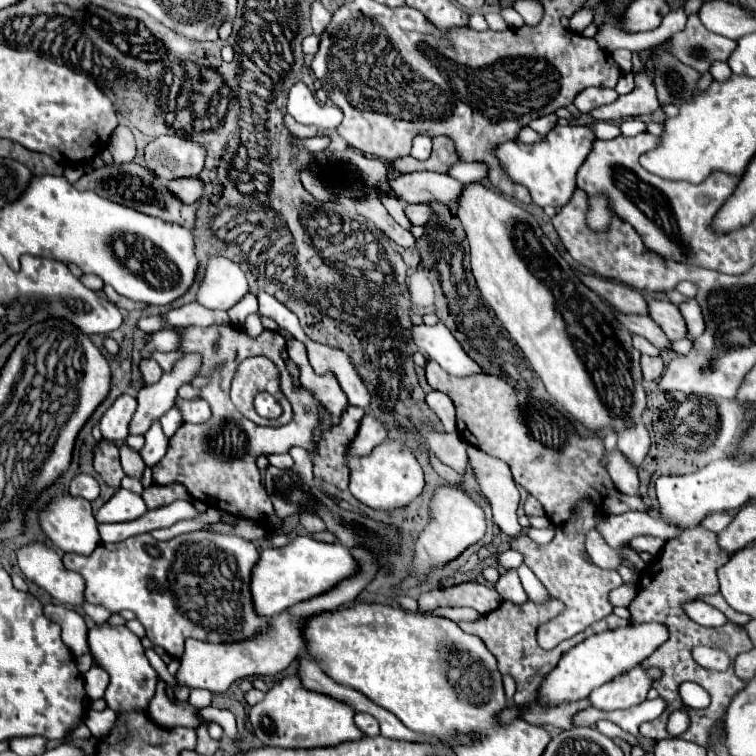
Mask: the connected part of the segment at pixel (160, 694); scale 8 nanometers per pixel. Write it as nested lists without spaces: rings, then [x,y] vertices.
[[[157,679],[157,689],[155,689],[155,695],[149,701],[149,711],[151,711],[151,719],[155,723],[163,725],[163,727],[181,725],[181,727],[197,729],[199,725],[207,725],[209,735],[213,739],[221,739],[221,735],[223,735],[223,727],[219,723],[215,723],[215,721],[201,719],[197,709],[191,703],[183,703],[183,701],[171,699],[167,695],[163,679]]]

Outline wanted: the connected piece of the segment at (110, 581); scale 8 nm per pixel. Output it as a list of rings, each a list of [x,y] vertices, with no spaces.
[[[195,531],[171,541],[157,541],[143,533],[121,543],[99,545],[89,557],[65,553],[63,565],[85,579],[89,603],[101,603],[109,611],[135,611],[149,641],[179,659],[189,637],[233,643],[253,637],[267,625],[265,617],[255,615],[249,591],[249,577],[257,559],[259,553],[249,539]]]

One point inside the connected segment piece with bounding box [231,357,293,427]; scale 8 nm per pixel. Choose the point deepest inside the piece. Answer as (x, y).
(257, 374)

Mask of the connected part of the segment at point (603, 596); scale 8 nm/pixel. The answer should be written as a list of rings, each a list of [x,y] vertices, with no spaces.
[[[581,501],[581,505],[577,505],[577,509],[573,511],[573,517],[565,523],[565,527],[557,527],[557,535],[551,543],[537,545],[527,535],[519,535],[511,541],[513,549],[525,555],[525,565],[529,565],[529,569],[537,575],[545,589],[565,603],[561,615],[541,625],[537,631],[537,641],[543,649],[553,649],[557,643],[577,635],[579,631],[587,629],[591,623],[607,617],[613,611],[613,605],[609,603],[609,593],[615,587],[623,585],[619,573],[601,569],[597,565],[589,565],[583,557],[587,529],[591,531],[597,525],[597,521],[597,509],[589,501]]]

